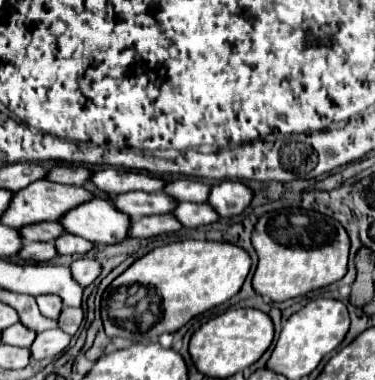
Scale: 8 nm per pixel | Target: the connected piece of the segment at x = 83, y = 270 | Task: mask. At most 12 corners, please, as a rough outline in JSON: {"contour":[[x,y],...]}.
{"contour":[[79,258],[71,272],[79,284],[89,286],[101,274],[97,260]]}

